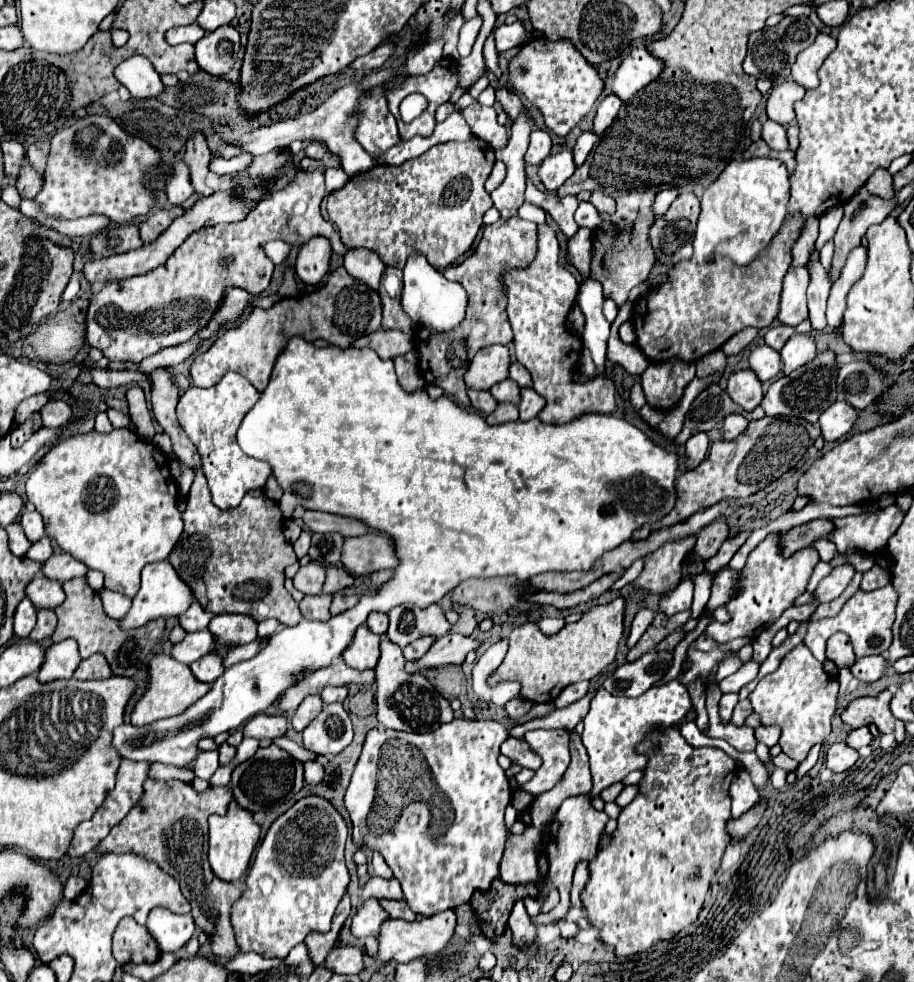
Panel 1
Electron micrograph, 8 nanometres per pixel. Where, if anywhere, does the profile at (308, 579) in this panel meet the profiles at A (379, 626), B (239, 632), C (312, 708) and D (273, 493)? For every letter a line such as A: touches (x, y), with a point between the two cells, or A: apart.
A: apart
B: apart
C: apart
D: apart

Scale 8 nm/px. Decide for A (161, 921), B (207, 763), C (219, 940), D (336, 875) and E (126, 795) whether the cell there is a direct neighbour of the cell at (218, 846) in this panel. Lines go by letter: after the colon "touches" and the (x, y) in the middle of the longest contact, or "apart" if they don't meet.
A: apart
B: apart
C: touches (207, 845)
D: touches (248, 867)
E: apart

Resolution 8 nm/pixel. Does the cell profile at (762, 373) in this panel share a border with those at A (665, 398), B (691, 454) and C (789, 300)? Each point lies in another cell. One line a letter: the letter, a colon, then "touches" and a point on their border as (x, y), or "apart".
A: apart
B: apart
C: apart

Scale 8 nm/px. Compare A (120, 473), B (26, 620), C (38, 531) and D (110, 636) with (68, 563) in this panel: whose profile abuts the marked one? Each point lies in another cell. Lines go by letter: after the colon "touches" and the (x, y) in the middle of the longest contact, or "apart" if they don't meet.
A: touches (77, 559)
B: apart
C: apart
D: touches (73, 578)

